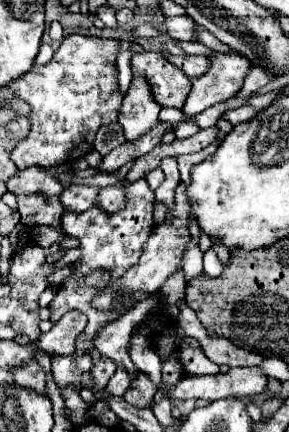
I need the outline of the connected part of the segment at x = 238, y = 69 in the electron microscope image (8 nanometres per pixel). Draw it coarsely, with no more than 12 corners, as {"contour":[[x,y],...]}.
{"contour":[[214,53],[210,71],[192,79],[176,139],[200,131],[192,117],[234,97],[250,63]]}

